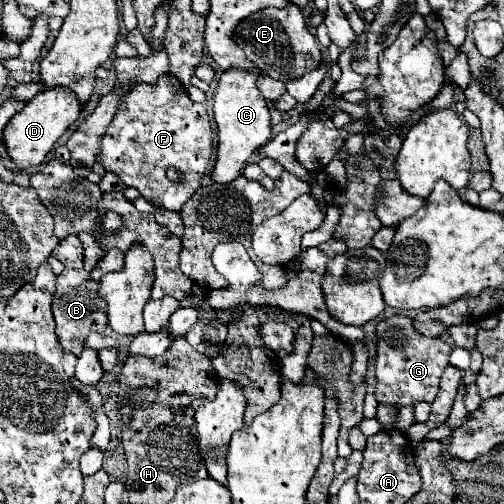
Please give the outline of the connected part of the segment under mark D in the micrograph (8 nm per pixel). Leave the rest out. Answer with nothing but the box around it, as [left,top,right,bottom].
[3,86,83,170]

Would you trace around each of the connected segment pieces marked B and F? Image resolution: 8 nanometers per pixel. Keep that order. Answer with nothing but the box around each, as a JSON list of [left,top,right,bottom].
[[53,268,107,356],[97,74,213,212]]

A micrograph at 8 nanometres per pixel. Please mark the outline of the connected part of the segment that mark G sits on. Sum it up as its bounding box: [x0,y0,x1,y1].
[375,314,451,406]

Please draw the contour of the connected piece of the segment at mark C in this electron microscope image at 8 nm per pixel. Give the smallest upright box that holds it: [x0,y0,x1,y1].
[213,68,271,184]

